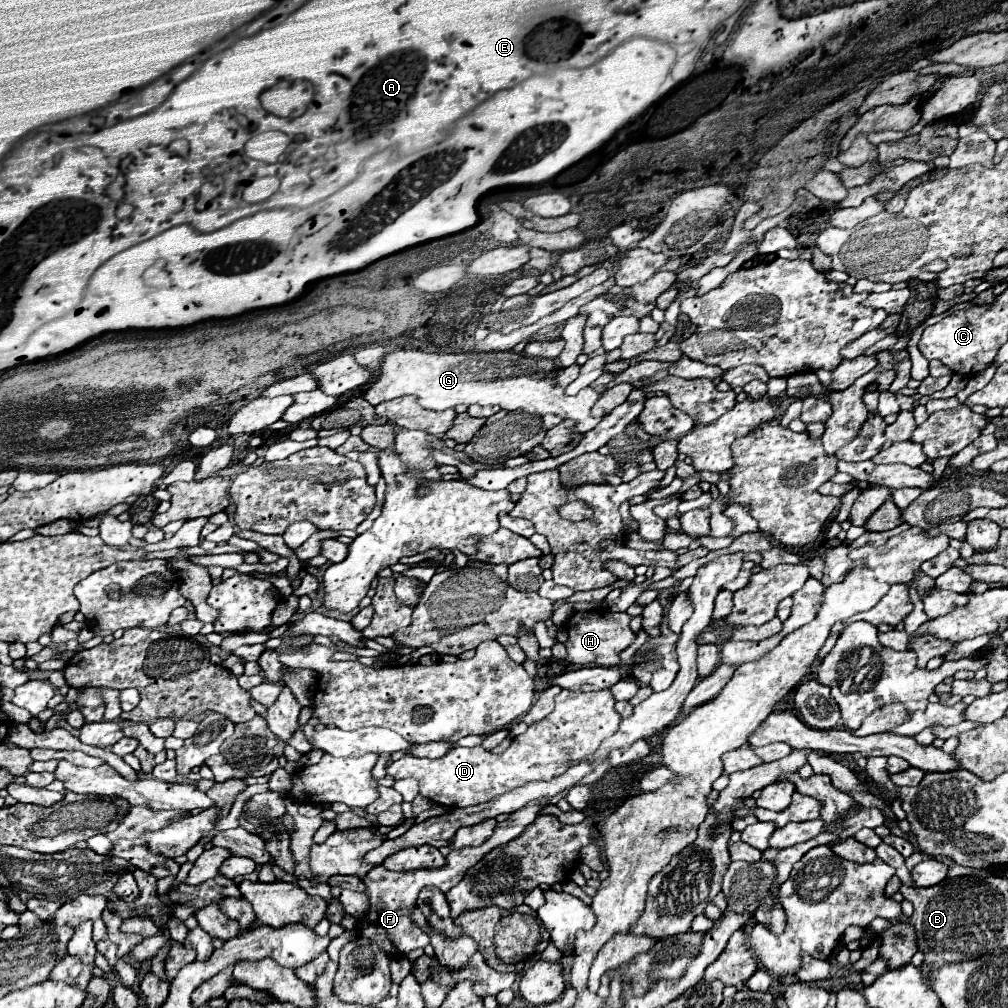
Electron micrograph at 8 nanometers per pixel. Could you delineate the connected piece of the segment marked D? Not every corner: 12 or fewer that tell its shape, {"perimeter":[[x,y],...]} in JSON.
{"perimeter":[[610,689],[560,691],[500,755],[404,755],[394,779],[448,809],[554,779],[620,723]]}

